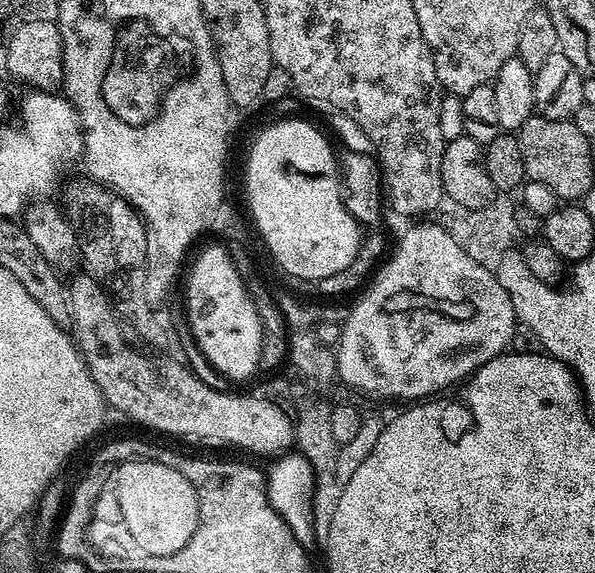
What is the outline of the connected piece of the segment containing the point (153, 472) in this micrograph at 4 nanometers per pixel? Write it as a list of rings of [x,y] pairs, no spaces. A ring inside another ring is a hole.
[[[125,462],[116,465],[114,476],[115,492],[120,501],[121,516],[128,525],[127,534],[141,544],[146,553],[157,556],[169,556],[173,552],[181,552],[185,544],[189,544],[193,532],[199,527],[199,501],[197,492],[181,472],[173,468],[165,468],[160,462]]]

